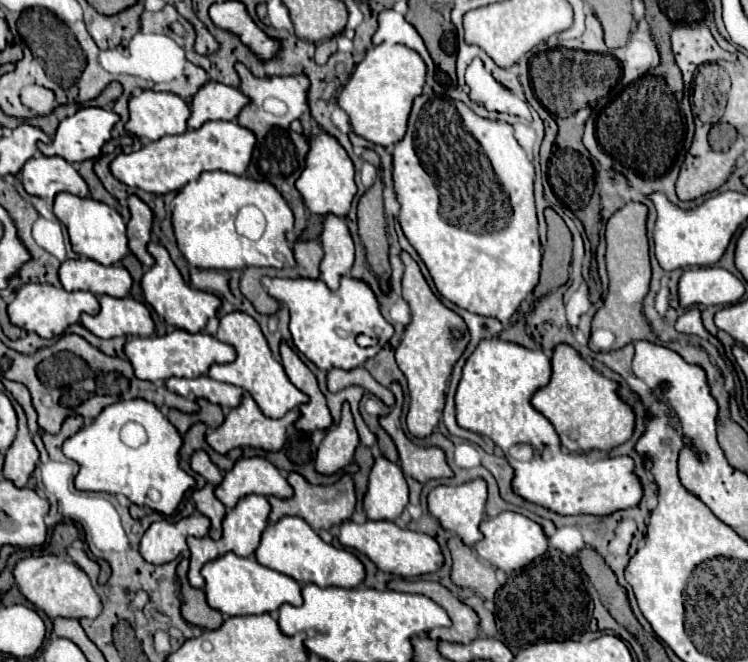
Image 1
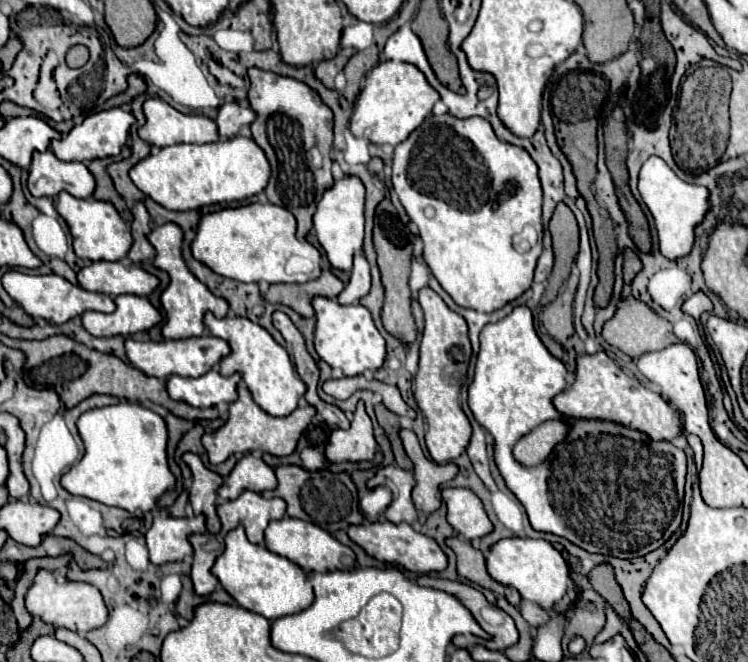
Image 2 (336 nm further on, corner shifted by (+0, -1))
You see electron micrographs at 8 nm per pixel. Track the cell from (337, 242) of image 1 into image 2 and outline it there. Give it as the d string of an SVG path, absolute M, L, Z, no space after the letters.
M362 253L354 255L354 265L350 271L350 281L346 283L344 291L338 295L340 305L356 303L370 291L370 265Z

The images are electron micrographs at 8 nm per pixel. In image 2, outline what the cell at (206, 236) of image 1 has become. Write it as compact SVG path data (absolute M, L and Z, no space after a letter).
M248 203L202 215L192 255L218 275L244 283L306 283L320 275L318 249L305 239L296 239L294 215L272 203Z

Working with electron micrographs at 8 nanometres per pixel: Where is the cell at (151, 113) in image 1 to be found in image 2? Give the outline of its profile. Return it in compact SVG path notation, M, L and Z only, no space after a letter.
M160 97L144 101L146 123L138 129L140 139L156 147L178 143L212 143L218 141L216 123L204 115L180 113Z

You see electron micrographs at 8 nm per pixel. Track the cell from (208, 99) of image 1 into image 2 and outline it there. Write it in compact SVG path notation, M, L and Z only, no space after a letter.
M236 101L224 103L218 109L218 115L216 115L216 125L218 125L220 139L230 139L230 137L238 135L238 127L240 125L250 125L254 119L256 119L256 113L250 107L242 107Z

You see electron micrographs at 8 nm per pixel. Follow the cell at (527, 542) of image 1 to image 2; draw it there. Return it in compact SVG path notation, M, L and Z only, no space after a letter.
M530 537L500 539L498 543L492 545L490 555L486 557L486 565L494 581L518 589L518 593L524 599L536 601L542 607L554 607L554 603L564 597L570 583L568 565L564 557L544 539L530 539Z

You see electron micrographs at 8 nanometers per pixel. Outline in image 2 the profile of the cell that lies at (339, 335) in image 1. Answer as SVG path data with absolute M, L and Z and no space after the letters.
M316 297L312 299L316 311L316 329L314 329L314 347L316 353L330 365L340 367L346 377L360 375L364 371L376 371L382 367L386 357L384 339L374 327L370 311L362 305L338 305L334 299Z

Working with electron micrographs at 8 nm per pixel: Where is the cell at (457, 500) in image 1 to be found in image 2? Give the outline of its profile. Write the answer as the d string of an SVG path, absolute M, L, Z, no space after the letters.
M444 489L442 499L446 503L446 519L456 533L472 541L488 535L494 527L474 491L468 489Z

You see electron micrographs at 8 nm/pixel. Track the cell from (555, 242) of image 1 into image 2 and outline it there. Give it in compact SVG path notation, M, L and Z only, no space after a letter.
M558 203L548 229L552 233L552 247L556 257L554 269L548 277L548 289L558 291L562 283L568 279L578 253L578 225L574 213L564 203Z

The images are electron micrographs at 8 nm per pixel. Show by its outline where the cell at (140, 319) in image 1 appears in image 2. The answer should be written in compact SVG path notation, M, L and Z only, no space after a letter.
M118 295L114 313L84 313L84 329L94 337L132 335L138 331L148 331L160 321L162 317L158 309L154 309L148 299L138 295Z

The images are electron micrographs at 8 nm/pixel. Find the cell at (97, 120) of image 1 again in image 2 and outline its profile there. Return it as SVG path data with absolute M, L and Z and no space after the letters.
M120 107L108 109L108 111L100 111L94 113L90 117L86 117L80 125L76 125L68 135L64 135L60 141L52 141L52 151L58 159L64 161L92 161L92 159L104 159L104 157L112 157L118 155L122 145L126 143L128 137L128 129L134 123L134 115L130 111L124 111Z

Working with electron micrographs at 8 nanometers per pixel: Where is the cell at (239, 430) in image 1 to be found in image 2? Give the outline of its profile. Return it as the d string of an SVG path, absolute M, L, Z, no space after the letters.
M240 381L238 383L238 399L230 405L230 415L228 415L226 425L220 427L218 431L206 433L202 437L202 443L208 451L208 459L212 465L224 463L234 453L246 453L246 451L254 451L254 449L270 453L270 455L278 455L278 457L290 455L296 449L296 443L298 443L302 431L306 429L306 425L310 423L312 415L316 415L316 409L308 405L308 407L298 407L288 417L272 417L254 403L246 383Z

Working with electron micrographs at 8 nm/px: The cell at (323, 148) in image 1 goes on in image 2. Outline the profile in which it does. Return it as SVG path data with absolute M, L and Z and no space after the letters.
M352 175L336 179L334 185L328 191L324 191L320 203L316 205L316 213L314 213L316 237L318 237L318 243L322 245L322 249L326 251L328 261L332 263L332 267L350 271L352 255L358 249L362 249L365 230L364 208L364 185L362 185L362 181L358 177L352 177Z

